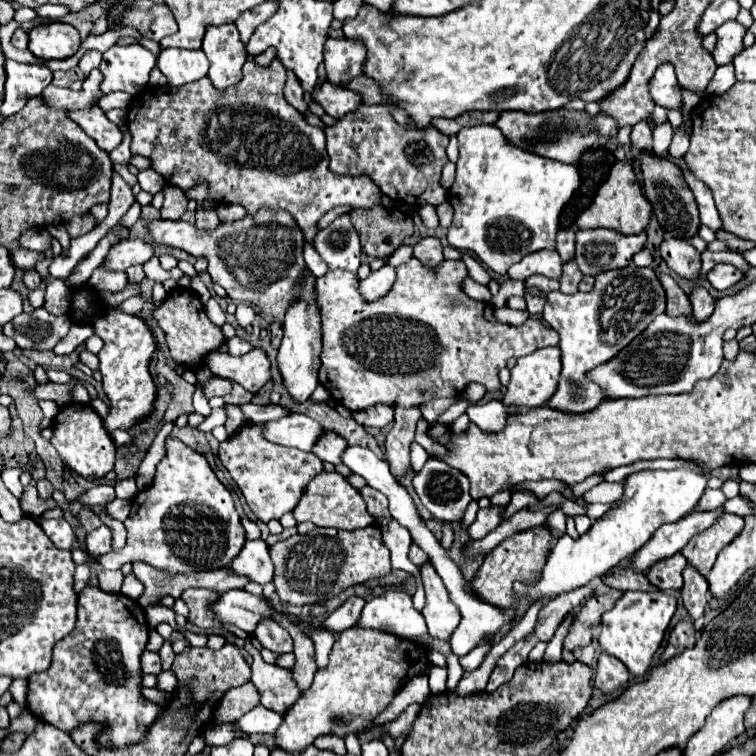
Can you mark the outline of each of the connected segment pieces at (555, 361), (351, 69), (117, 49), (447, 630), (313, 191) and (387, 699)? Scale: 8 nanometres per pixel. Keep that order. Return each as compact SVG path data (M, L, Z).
M544 347L520 357L512 369L502 401L528 409L540 407L554 395L560 373L562 351L558 351L558 347Z
M328 39L324 45L326 77L332 85L342 87L346 81L362 75L366 49L352 39Z
M140 43L112 45L104 51L100 71L104 75L102 91L126 91L136 95L148 83L148 75L156 65L156 57Z
M422 567L422 583L426 591L426 605L422 609L422 615L428 623L428 631L432 637L448 641L456 625L460 623L458 609L454 609L454 605L450 603L448 591L442 579L438 579L434 567Z
M250 59L250 61L244 63L242 73L244 73L242 81L236 83L234 87L224 89L224 91L218 91L218 89L204 77L204 79L200 79L200 81L196 81L196 83L188 83L186 87L178 87L178 89L172 89L172 91L164 89L164 87L170 87L170 85L162 85L162 87L150 87L150 89L146 89L144 93L136 95L136 97L132 99L132 103L130 103L130 107L128 107L128 129L130 129L130 133L132 133L132 155L148 157L148 159L152 161L152 169L158 171L170 185L176 185L176 187L180 187L182 191L188 191L188 189L194 187L196 183L204 181L204 183L208 185L208 189L210 189L212 199L214 199L216 203L220 203L220 205L226 205L226 203L230 203L230 205L242 205L248 213L258 213L260 209L270 209L272 213L276 213L276 211L288 211L288 213L296 219L296 223L300 225L300 229L304 231L306 241L310 241L310 243L312 243L312 237L314 237L314 233L316 233L316 221L318 221L324 213L328 213L330 209L340 207L340 205L346 205L346 207L350 207L350 209L360 209L360 207L362 207L362 209L370 209L370 207L382 205L384 195L382 195L382 191L378 189L378 185L376 185L372 179L336 175L336 173L330 171L330 167L328 167L328 155L326 155L326 135L324 135L322 129L308 125L306 119L304 119L290 103L286 103L286 99L284 99L284 95L282 95L282 89L284 89L284 83L286 83L286 69L282 67L282 63L278 63L278 59L274 59L268 67L262 67L262 65L258 65L256 61Z
M348 629L342 631L332 647L330 653L330 661L324 669L318 669L314 683L310 685L310 689L306 689L300 699L284 713L284 721L276 731L276 743L278 747L282 747L288 753L298 755L300 751L304 751L306 747L310 747L314 743L316 737L320 735L338 735L338 737L346 737L350 733L358 733L360 729L368 727L368 723L372 723L396 697L396 693L414 677L420 675L428 669L430 661L428 661L428 651L418 645L416 641L406 641L406 639L398 639L392 633L386 631L378 631L378 629Z

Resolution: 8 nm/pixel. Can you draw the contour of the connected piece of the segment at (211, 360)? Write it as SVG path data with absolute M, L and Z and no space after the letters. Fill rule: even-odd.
M252 349L250 353L240 357L214 351L206 355L206 365L214 375L224 375L240 383L250 393L260 391L272 379L270 359L264 349Z

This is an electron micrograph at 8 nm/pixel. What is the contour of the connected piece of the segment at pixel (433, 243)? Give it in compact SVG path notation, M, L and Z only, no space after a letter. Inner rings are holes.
M424 237L414 245L414 255L428 265L438 265L442 257L442 243L436 237Z

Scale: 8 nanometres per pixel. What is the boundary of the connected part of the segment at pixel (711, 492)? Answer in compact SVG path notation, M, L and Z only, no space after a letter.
M706 489L700 503L698 503L698 509L696 511L714 511L718 509L722 503L726 501L724 493L720 489Z

